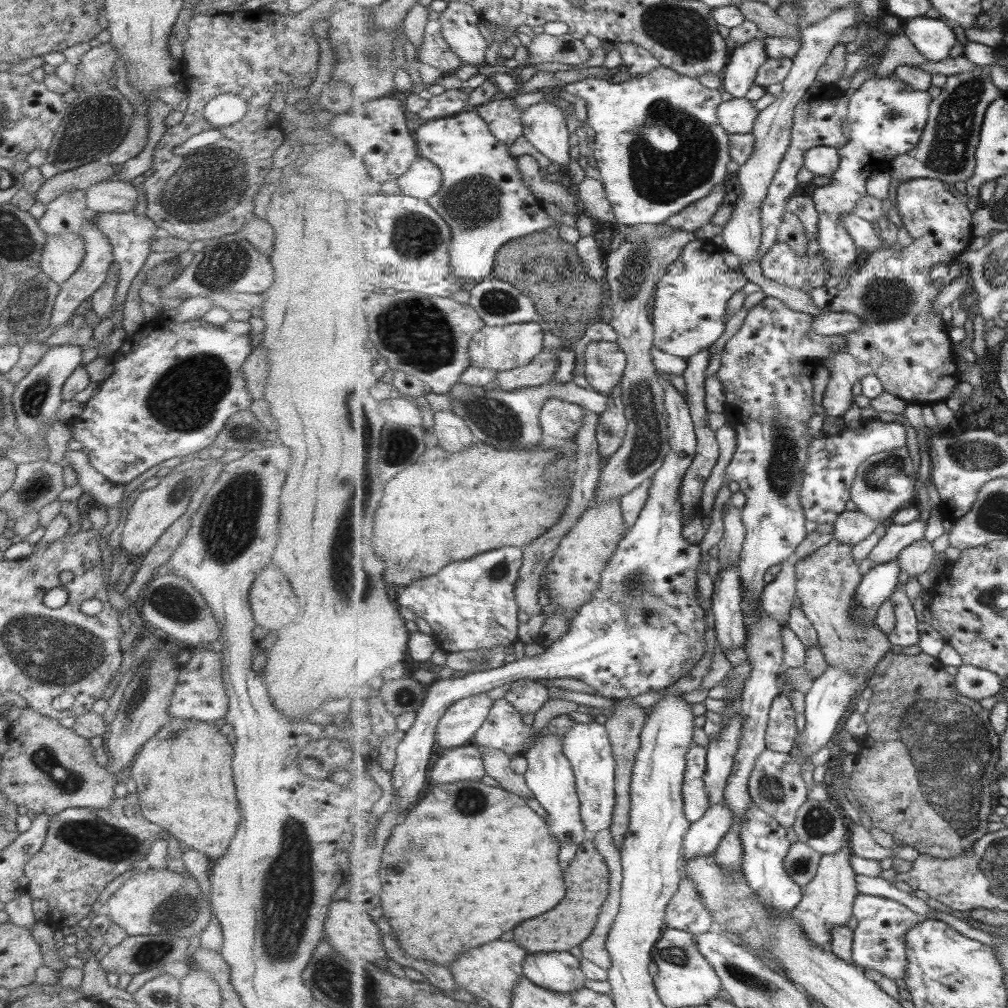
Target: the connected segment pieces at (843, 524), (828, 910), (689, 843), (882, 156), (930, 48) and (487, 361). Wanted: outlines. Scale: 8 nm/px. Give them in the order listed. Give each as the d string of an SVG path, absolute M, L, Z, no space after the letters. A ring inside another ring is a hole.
M846 510L835 522L837 540L855 546L869 538L879 528L880 522L859 510Z
M850 834L846 835L842 849L834 855L822 855L818 875L803 887L804 895L798 907L791 912L801 924L806 935L820 947L831 950L832 928L845 925L854 916L854 904L860 889L858 888L857 873L851 864L854 856Z
M722 800L709 807L704 819L692 824L684 838L685 862L693 857L715 854L721 841L731 832L735 821L734 810L729 803Z
M895 74L886 77L870 75L850 96L850 111L848 114L850 139L843 148L838 149L841 157L840 167L832 174L832 182L822 187L816 187L812 196L820 217L817 238L820 253L827 260L825 268L829 270L831 277L841 278L841 276L845 276L849 272L849 266L854 265L855 260L857 260L857 244L849 234L847 226L841 222L841 217L853 212L857 202L867 197L867 180L875 172L890 170L894 158L918 148L929 120L933 99L927 90L911 88L906 82L899 80Z
M915 17L905 21L903 32L929 61L943 61L957 44L957 34L943 19Z
M535 321L507 326L487 326L482 328L473 338L469 355L472 366L490 368L496 371L506 371L517 367L527 366L537 355L543 352L543 330L541 324Z

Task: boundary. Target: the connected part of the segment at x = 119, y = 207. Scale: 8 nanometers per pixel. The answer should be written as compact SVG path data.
M116 178L98 182L87 188L84 193L85 206L94 214L133 211L139 198L139 192L130 181L120 181Z

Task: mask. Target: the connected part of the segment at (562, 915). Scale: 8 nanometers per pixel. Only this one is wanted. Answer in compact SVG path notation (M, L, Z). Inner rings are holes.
M591 840L585 841L577 849L571 863L565 869L568 888L566 897L545 916L537 916L515 930L515 942L529 953L569 952L571 948L584 943L595 930L602 908L611 892L610 868L606 858L599 854Z

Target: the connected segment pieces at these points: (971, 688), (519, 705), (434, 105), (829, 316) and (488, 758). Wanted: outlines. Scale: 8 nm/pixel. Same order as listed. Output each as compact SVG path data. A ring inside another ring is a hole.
M965 663L958 667L956 682L957 689L965 697L975 701L989 697L995 698L1005 688L999 675L985 668L979 668L978 666Z
M525 679L512 683L504 699L513 704L521 716L525 716L535 715L541 706L551 699L549 695L550 690L547 686L534 680Z
M446 89L438 95L432 95L417 115L426 121L451 117L461 112L461 108L466 106L468 101L468 90Z
M826 311L814 316L813 328L821 336L845 336L859 330L864 325L862 322L863 319L850 312Z
M479 746L483 752L483 761L488 775L498 782L503 789L517 793L522 797L534 798L533 791L527 784L525 775L512 769L511 757L501 750Z

